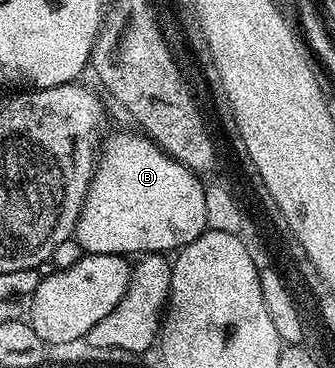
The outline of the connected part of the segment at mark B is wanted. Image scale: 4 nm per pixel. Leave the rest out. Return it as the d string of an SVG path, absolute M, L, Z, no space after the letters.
M118 130L115 136L105 141L100 149L100 155L96 161L94 169L94 177L90 183L90 188L86 192L86 198L82 201L82 213L78 219L78 225L74 228L73 239L78 240L78 244L82 247L83 253L89 254L112 254L113 256L126 256L130 252L138 252L137 254L174 254L179 248L188 246L188 242L192 242L196 238L200 238L202 233L207 231L208 225L205 212L205 196L206 188L197 175L183 166L173 157L166 155L147 135L139 134L134 130Z

